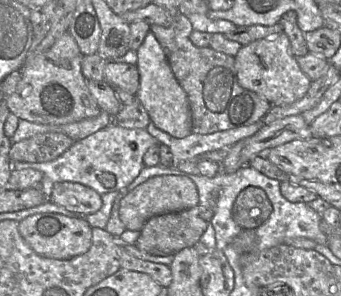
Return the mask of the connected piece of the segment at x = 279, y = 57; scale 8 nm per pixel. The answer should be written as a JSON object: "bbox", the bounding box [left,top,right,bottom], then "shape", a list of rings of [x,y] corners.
{"bbox":[234,32,312,106],"shape":[[[285,32],[242,46],[234,60],[239,84],[265,98],[272,106],[292,104],[300,100],[312,82],[291,53],[289,38]]]}

